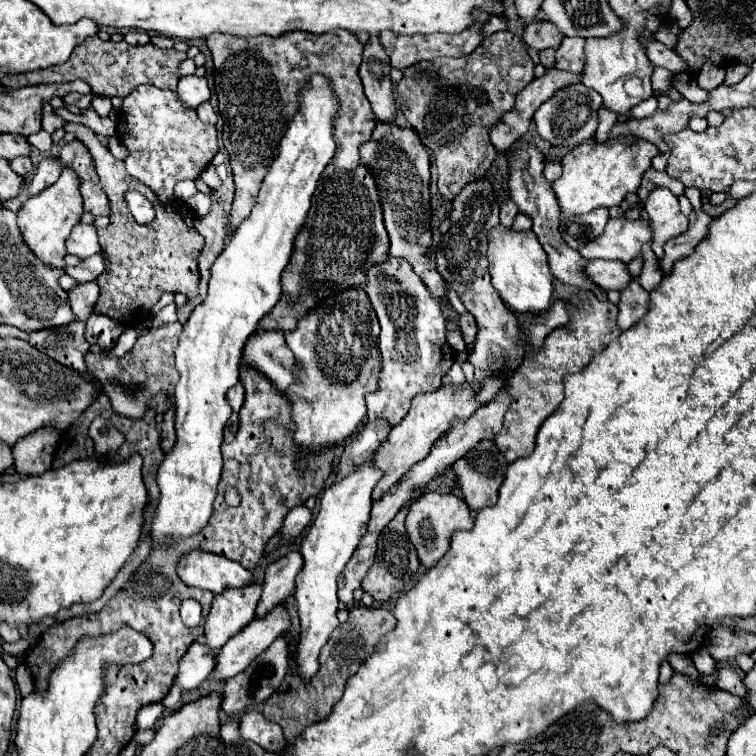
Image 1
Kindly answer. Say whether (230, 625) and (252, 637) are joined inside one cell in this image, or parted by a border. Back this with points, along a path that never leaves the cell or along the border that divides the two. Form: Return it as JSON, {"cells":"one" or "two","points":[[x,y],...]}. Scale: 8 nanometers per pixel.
{"cells":"two","points":[[215,652],[220,651],[230,639],[233,639],[233,636],[244,631],[253,620],[256,620],[256,617]]}

